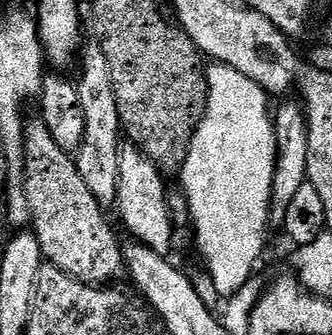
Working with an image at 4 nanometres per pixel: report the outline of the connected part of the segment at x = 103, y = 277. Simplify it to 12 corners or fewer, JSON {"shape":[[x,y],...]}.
{"shape":[[42,117],[23,191],[50,266],[92,285],[125,271],[108,212]]}

